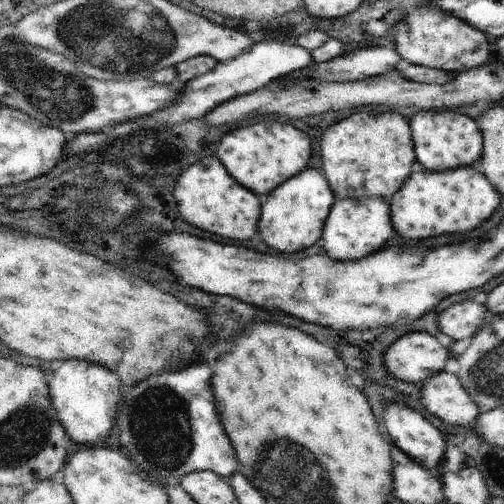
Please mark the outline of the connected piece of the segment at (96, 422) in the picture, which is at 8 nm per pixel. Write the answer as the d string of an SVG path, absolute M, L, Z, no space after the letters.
M87 360L63 361L49 376L50 400L72 444L102 446L114 428L120 402L120 379L115 372Z

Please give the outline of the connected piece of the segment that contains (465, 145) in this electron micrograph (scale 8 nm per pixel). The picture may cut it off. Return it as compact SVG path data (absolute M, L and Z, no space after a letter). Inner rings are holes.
M454 109L440 111L420 111L408 119L412 129L416 161L430 172L444 172L460 167L472 167L478 162L483 151L483 134L479 123L464 114L454 112Z

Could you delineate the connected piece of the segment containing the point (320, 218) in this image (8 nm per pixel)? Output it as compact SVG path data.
M306 167L274 189L261 204L258 233L268 246L276 248L280 254L302 252L320 243L321 232L334 201L335 194L326 177L316 169Z

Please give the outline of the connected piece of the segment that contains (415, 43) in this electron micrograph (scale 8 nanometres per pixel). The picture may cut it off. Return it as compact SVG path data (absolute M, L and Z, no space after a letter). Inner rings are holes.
M428 4L400 17L393 26L391 34L397 53L406 64L410 65L422 65L450 74L459 74L486 64L490 58L489 35L452 14L440 11L438 7L430 7Z

